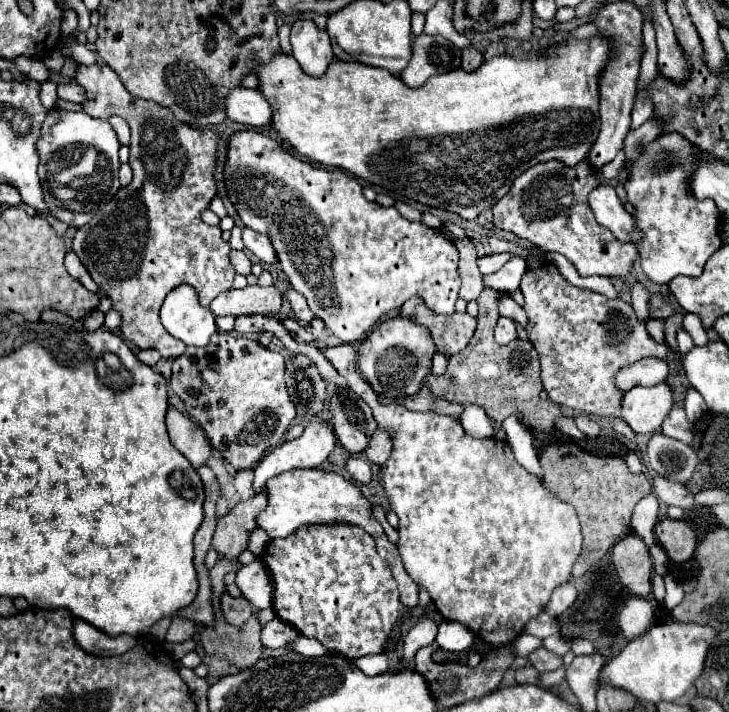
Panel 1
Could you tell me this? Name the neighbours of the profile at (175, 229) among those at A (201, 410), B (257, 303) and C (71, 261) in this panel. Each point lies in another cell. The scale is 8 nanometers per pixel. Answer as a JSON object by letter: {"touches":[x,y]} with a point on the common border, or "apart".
{"A":{"touches":[181,353]},"B":{"touches":[219,294]},"C":{"touches":[85,268]}}

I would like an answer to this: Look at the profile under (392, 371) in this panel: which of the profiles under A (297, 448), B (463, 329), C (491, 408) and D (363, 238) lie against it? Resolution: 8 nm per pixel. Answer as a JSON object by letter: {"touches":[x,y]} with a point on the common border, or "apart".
{"A":"apart","B":{"touches":[423,326]},"C":{"touches":[423,379]},"D":{"touches":[368,331]}}

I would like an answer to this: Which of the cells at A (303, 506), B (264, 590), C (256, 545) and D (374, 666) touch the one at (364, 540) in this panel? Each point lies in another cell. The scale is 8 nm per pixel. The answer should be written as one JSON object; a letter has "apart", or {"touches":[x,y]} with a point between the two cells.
{"A":{"touches":[367,534]},"B":{"touches":[271,578]},"C":{"touches":[265,548]},"D":{"touches":[367,655]}}

